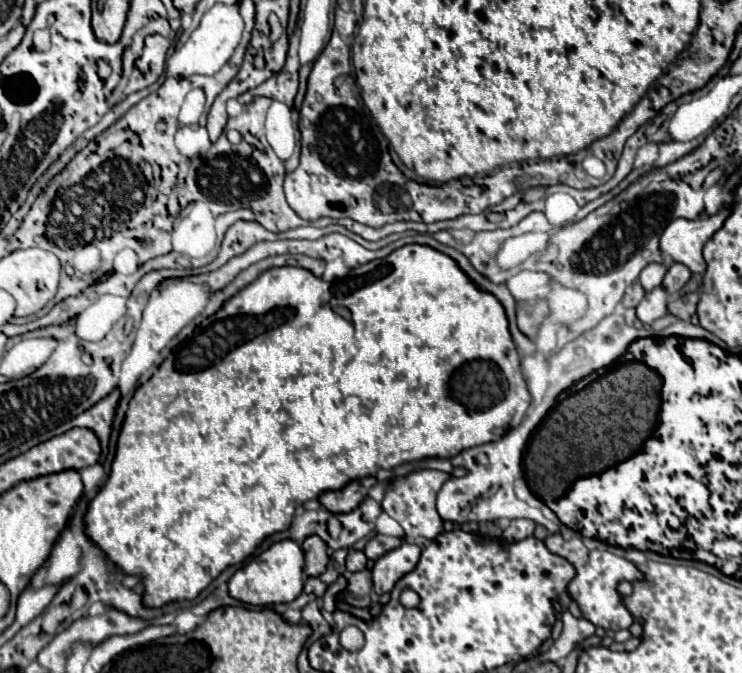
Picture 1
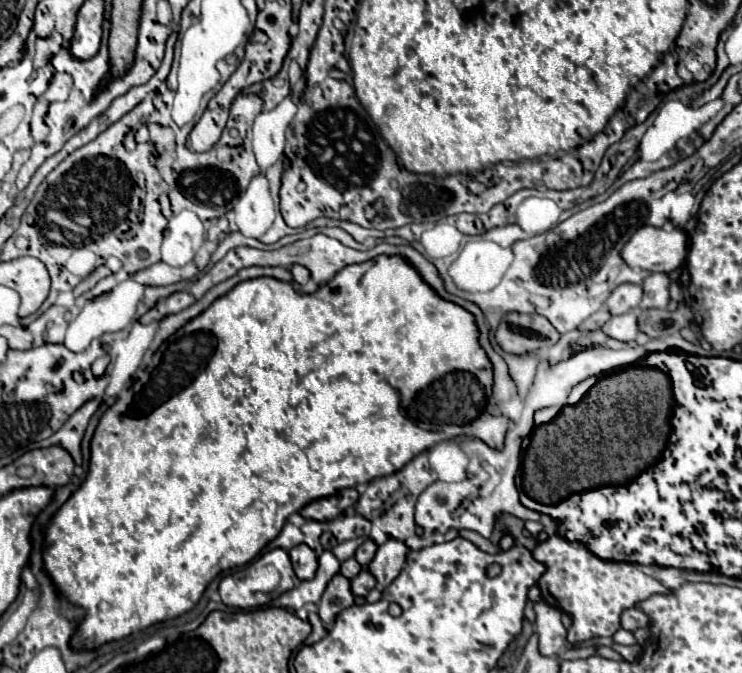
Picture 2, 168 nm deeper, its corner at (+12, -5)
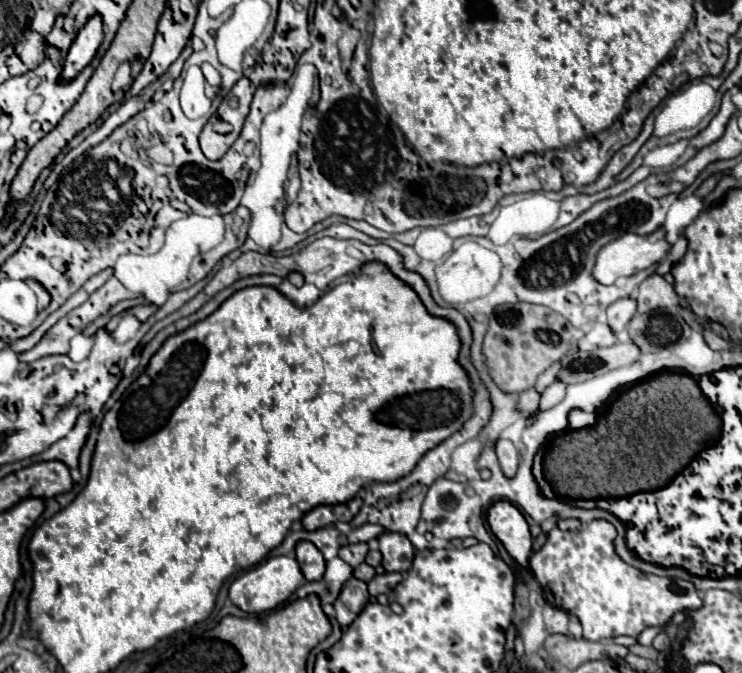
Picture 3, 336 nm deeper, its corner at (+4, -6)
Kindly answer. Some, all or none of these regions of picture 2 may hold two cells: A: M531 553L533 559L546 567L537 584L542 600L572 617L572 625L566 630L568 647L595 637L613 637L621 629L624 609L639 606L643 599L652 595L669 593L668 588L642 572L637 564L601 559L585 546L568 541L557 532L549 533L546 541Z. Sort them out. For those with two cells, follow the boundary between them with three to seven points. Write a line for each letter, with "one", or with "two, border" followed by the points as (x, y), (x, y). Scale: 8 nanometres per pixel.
A: one

